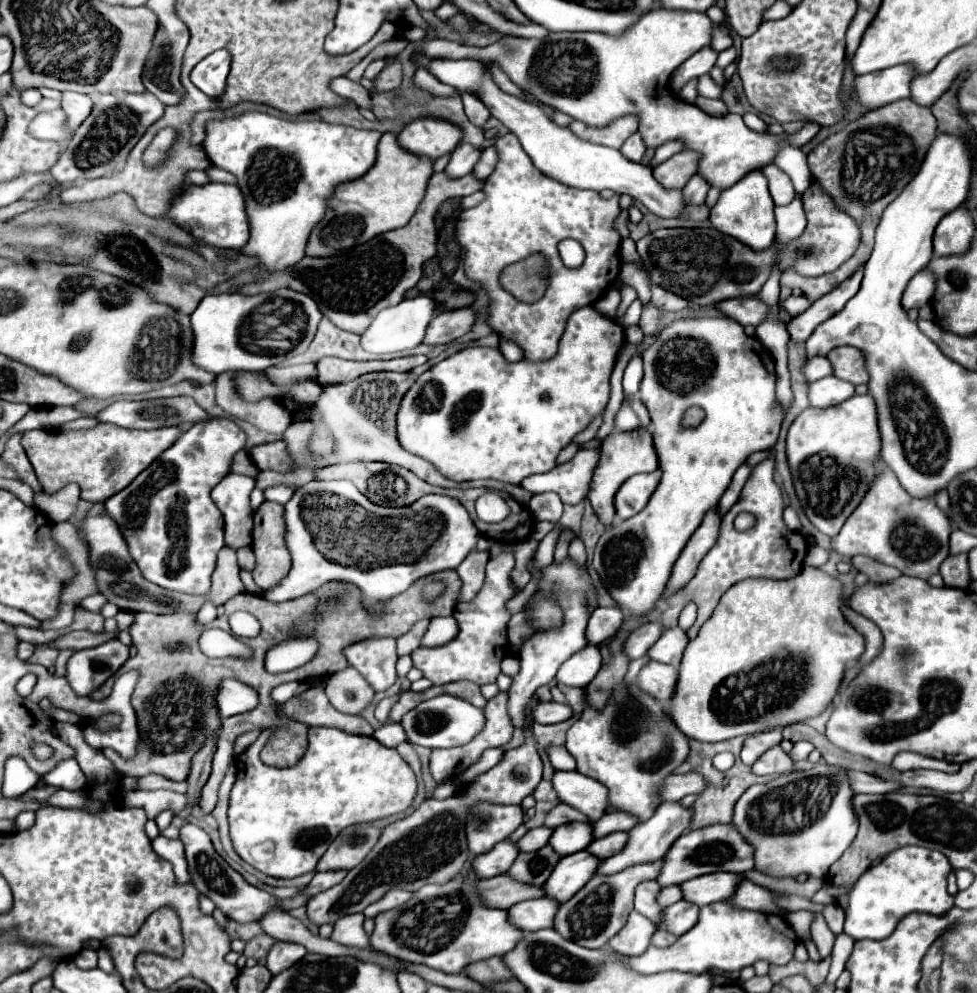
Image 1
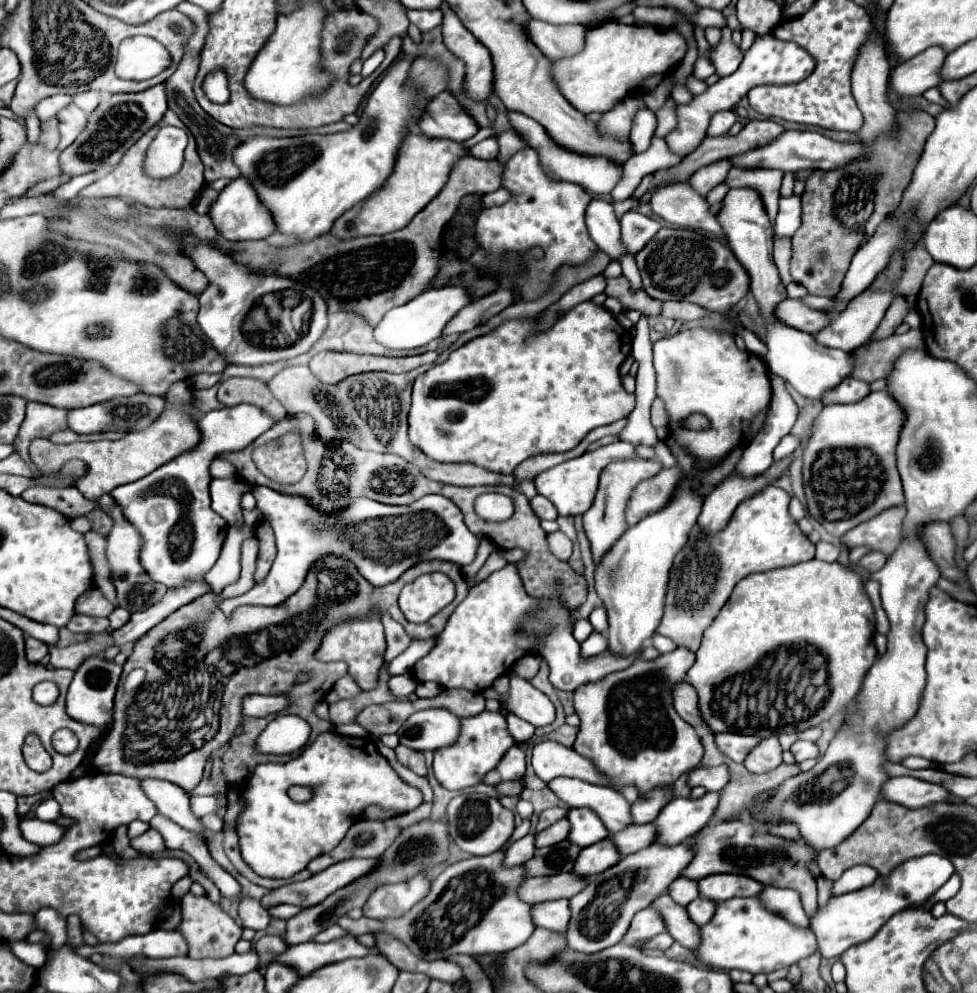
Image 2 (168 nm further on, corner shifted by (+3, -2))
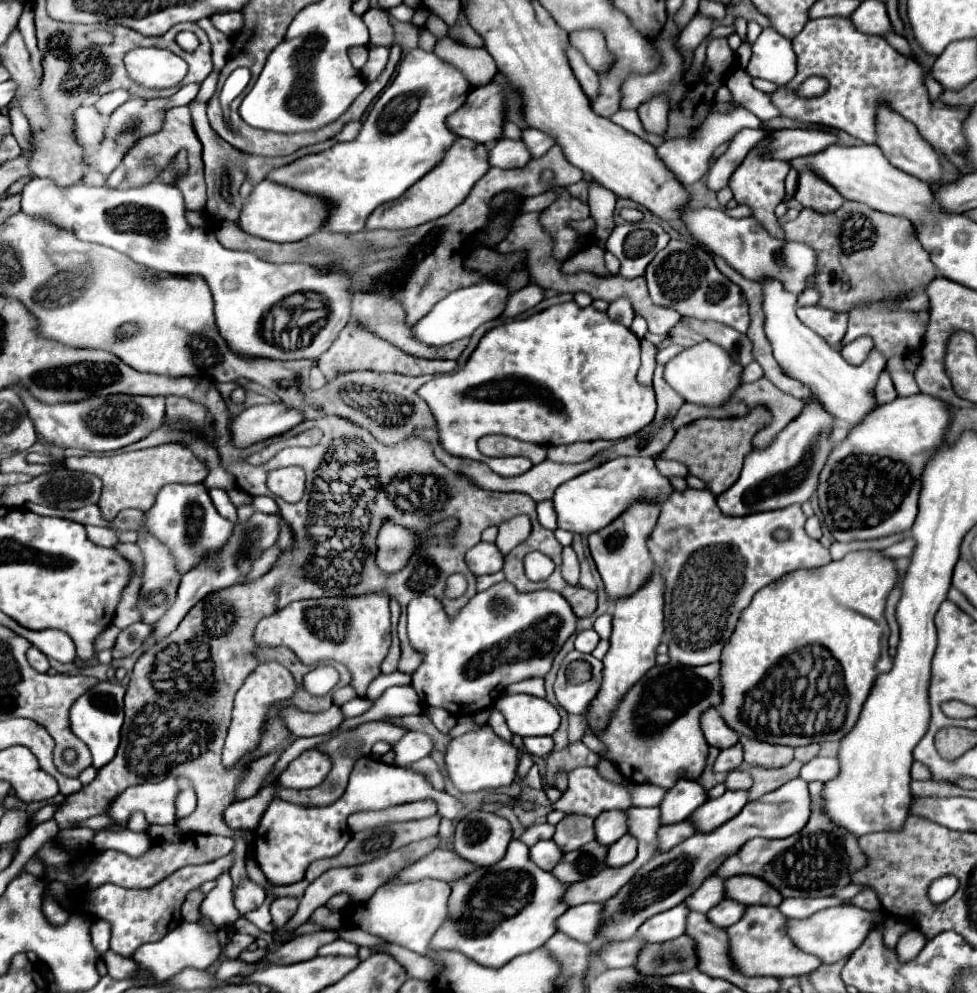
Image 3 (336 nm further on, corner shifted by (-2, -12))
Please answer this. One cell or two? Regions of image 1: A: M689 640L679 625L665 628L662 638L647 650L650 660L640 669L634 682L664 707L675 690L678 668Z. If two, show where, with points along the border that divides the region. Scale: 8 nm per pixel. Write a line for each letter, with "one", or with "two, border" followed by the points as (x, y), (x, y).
A: two, border (650, 660), (664, 663), (678, 667)

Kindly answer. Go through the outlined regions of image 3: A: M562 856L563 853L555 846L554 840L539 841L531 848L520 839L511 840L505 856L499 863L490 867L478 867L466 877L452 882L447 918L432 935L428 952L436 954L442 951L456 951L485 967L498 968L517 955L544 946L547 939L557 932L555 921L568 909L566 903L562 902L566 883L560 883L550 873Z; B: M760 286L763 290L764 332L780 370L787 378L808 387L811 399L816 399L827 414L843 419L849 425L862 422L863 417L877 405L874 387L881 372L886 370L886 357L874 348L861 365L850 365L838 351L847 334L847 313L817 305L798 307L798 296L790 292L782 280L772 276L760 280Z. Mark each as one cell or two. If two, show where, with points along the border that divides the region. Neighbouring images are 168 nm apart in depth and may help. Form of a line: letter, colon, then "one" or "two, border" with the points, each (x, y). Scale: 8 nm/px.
A: two, border (529, 847), (529, 859), (542, 870), (549, 872)
B: two, border (798, 307), (795, 310), (796, 316), (806, 326), (837, 348)

